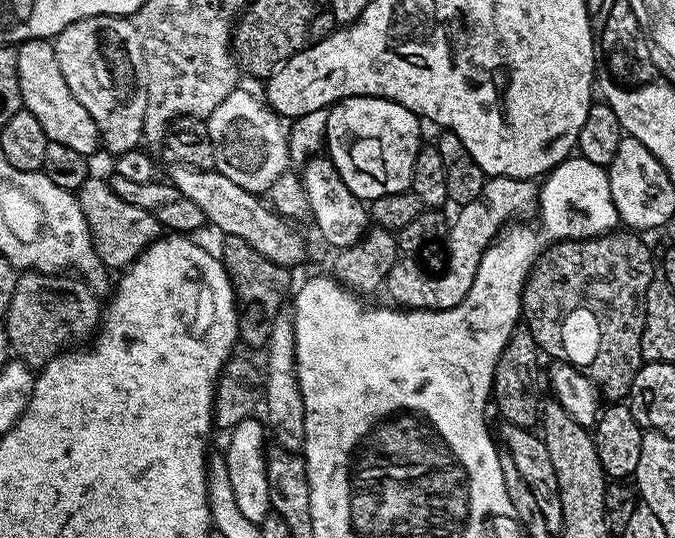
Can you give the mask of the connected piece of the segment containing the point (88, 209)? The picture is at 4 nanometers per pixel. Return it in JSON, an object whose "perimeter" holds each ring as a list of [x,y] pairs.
{"perimeter":[[[96,174],[89,175],[87,182],[78,190],[78,199],[82,206],[82,214],[88,220],[88,229],[92,231],[92,245],[97,256],[105,265],[127,266],[161,235],[162,229],[146,210],[110,198],[109,188],[107,179],[99,180]]]}

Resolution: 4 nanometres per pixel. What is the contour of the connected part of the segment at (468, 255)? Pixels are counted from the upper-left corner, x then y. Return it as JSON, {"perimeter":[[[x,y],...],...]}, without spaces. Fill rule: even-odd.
{"perimeter":[[[493,176],[485,179],[482,194],[474,202],[463,205],[451,221],[446,237],[448,244],[448,265],[437,280],[420,280],[420,268],[415,259],[400,258],[384,279],[383,295],[388,295],[393,305],[404,310],[439,310],[453,308],[466,298],[478,270],[480,255],[500,235],[502,229],[513,218],[520,218],[523,212],[537,207],[538,184],[535,179],[512,180],[509,176]]]}

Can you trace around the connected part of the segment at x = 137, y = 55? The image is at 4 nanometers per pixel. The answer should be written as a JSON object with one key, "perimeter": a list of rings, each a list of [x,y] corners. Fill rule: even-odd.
{"perimeter":[[[91,16],[82,18],[55,36],[58,66],[62,66],[62,78],[70,86],[70,94],[86,106],[90,118],[100,131],[100,143],[112,154],[119,154],[137,147],[144,134],[146,114],[146,66],[142,58],[142,42],[138,38],[135,23],[126,16]]]}

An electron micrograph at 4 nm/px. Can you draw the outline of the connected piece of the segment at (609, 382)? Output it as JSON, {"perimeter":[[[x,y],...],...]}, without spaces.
{"perimeter":[[[613,230],[604,236],[595,236],[589,240],[561,240],[544,249],[540,254],[536,265],[532,267],[532,273],[528,275],[528,280],[524,284],[524,295],[522,297],[522,320],[528,325],[530,334],[534,334],[537,345],[549,352],[552,360],[565,360],[578,368],[582,374],[586,374],[605,393],[620,392],[623,393],[627,385],[634,382],[634,374],[638,374],[642,363],[642,330],[646,319],[646,303],[644,304],[644,295],[648,292],[648,287],[652,284],[652,268],[654,272],[654,260],[652,264],[652,252],[640,240],[641,237],[632,230]]]}

